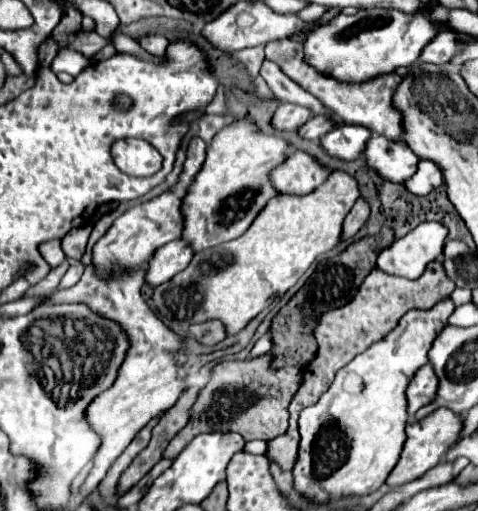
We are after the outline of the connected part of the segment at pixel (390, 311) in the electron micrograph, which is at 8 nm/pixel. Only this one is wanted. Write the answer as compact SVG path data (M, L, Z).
M434 260L426 266L424 274L418 280L408 280L408 278L400 278L400 276L390 276L386 272L382 272L380 268L374 268L364 284L360 286L358 294L352 298L352 302L348 302L342 308L336 310L328 310L326 314L322 314L314 326L314 336L318 342L318 352L314 356L314 360L302 368L302 384L290 404L290 428L286 430L286 434L274 438L268 442L268 458L276 460L280 464L282 470L292 470L296 460L298 460L298 442L300 442L300 434L298 434L298 414L306 408L318 402L320 394L328 390L328 386L332 384L332 378L336 376L336 372L346 366L356 354L364 352L368 346L372 346L374 342L378 342L380 338L384 338L390 330L396 328L398 320L412 310L414 306L434 306L438 300L446 298L452 294L452 290L456 288L456 284L446 276L446 270L442 266L440 260Z

